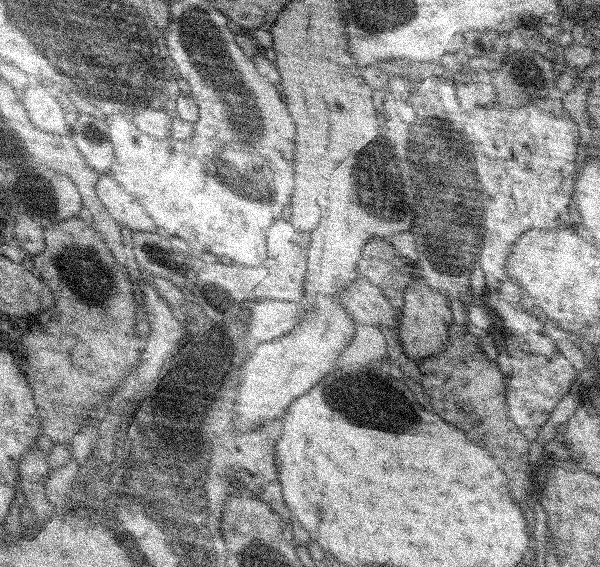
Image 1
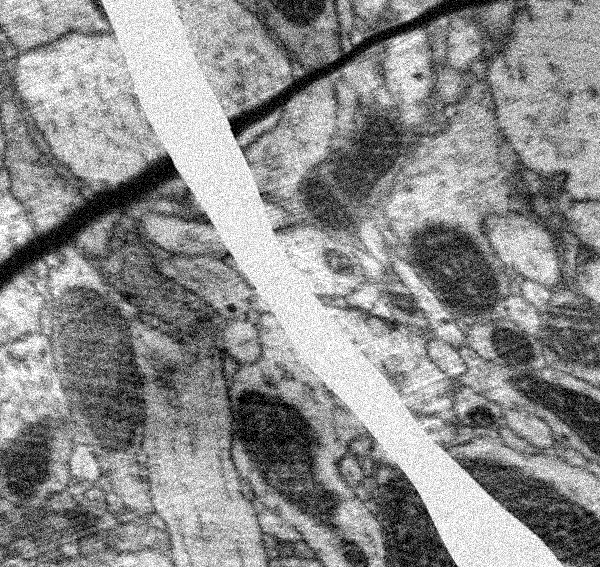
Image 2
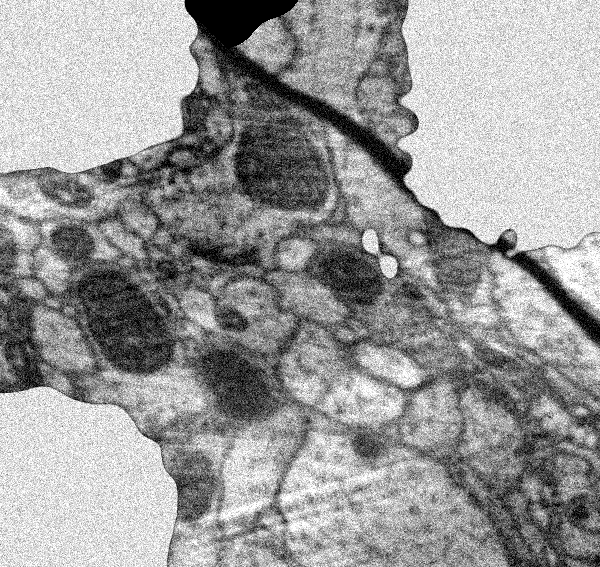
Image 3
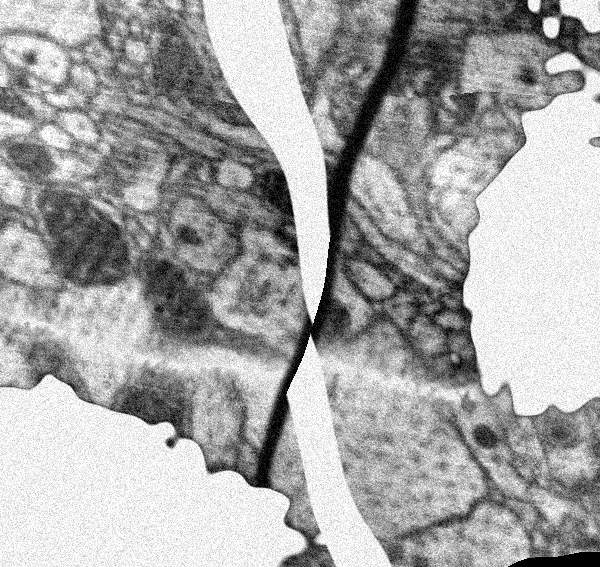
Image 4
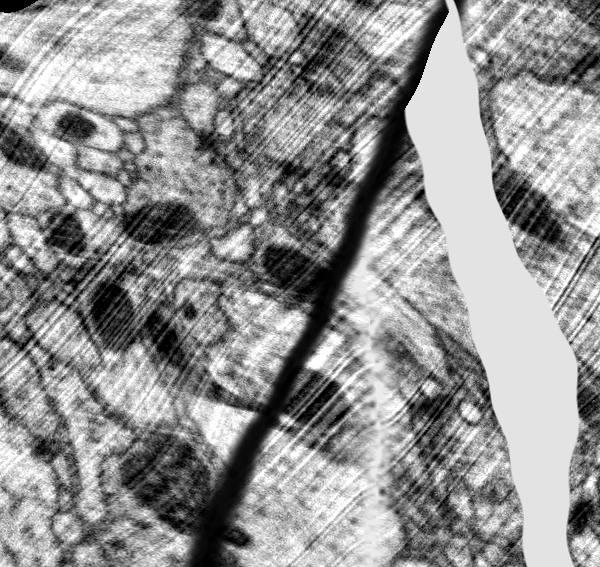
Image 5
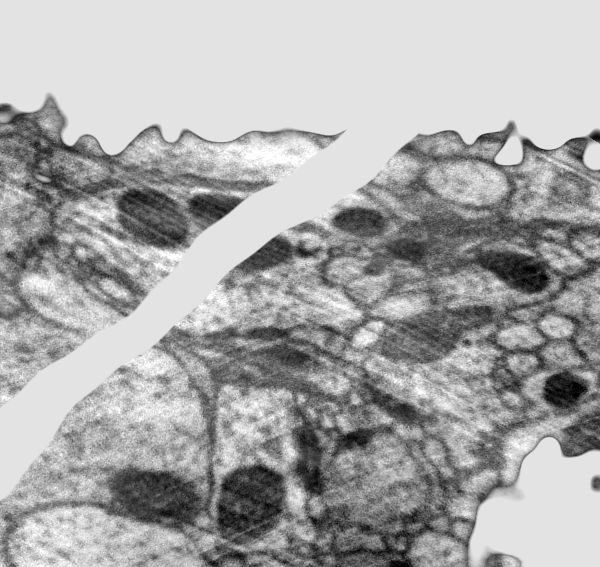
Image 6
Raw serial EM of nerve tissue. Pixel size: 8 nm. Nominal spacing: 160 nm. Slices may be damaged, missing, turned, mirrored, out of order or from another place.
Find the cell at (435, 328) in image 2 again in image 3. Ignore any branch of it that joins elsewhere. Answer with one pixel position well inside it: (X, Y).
(133, 246)

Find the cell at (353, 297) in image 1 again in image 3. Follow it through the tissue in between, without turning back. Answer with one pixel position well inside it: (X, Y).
(302, 294)

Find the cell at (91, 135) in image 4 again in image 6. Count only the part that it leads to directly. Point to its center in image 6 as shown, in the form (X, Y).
(521, 336)

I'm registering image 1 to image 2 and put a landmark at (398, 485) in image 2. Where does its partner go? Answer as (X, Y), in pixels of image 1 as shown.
(139, 91)

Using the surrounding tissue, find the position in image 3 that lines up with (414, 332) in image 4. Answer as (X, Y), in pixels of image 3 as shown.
(470, 421)

